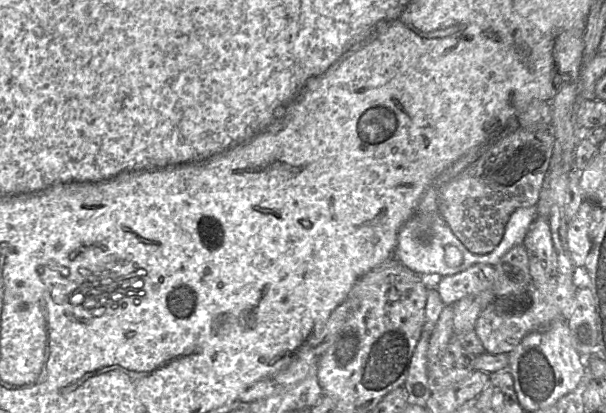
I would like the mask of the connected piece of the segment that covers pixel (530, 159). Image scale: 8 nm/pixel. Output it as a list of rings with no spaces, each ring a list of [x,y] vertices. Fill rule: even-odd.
[[[551,126],[536,131],[519,127],[494,141],[477,160],[441,188],[439,213],[470,252],[492,252],[500,244],[515,210],[537,205],[549,168],[553,142]]]

